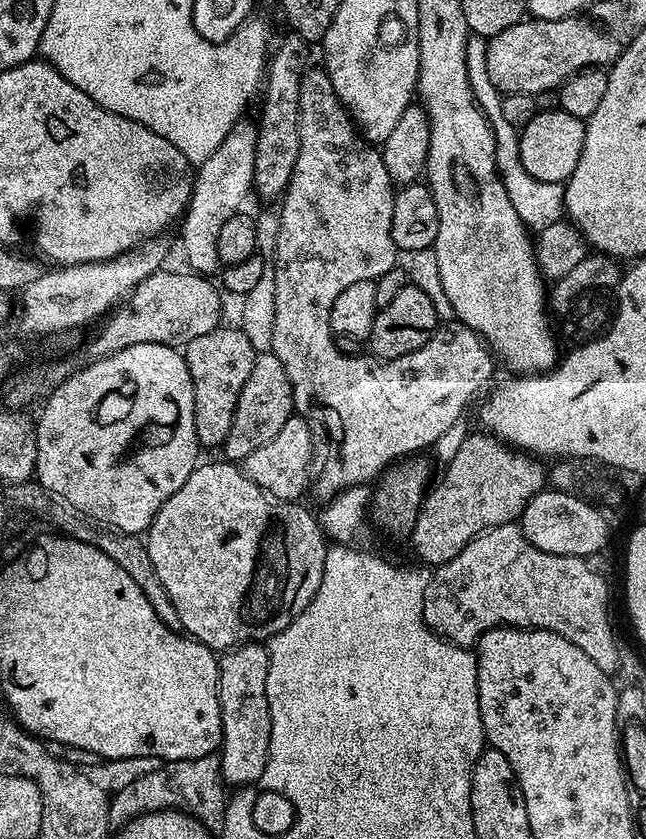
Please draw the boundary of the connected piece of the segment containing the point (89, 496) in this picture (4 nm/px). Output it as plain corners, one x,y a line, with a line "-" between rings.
139,344
126,346
126,350
118,350
101,360
85,363
85,368
77,367
72,375
58,385
43,401
44,409
40,412
40,420
35,421
36,445
38,458
36,459
35,479
48,491
56,496
66,498
71,505
82,510
86,515
108,522
120,531
135,534
147,533
152,520
162,510
162,506
178,490
182,490
182,482
190,478
190,474
198,466
196,455
202,452
200,443
196,440
196,427
194,426
194,386
190,378
188,364
184,360
183,351
177,350
170,344

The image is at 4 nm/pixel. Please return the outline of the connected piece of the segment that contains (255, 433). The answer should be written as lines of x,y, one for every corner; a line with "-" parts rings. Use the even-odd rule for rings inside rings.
264,350
257,355
254,370
250,370
250,378
246,378
246,386
242,386
242,394
238,394
238,406
234,410
234,422
230,426
230,434
226,434
222,445
223,459
228,462
242,462
258,446
266,446
282,426
293,416
292,387
290,378
286,378
286,370
282,362
271,350

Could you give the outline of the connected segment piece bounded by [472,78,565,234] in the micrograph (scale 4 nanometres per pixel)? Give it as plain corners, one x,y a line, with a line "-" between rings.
479,78
473,79
472,89
476,95
476,103
479,104
492,127
496,173
506,186
510,206
514,206
514,210
518,210
518,218
523,222
525,228
538,234
542,230
546,230
546,226
550,226
565,215
564,184
542,182
538,178
526,174
526,166
522,166
520,157
520,133
514,126
510,126
510,122
506,122
506,117
502,115
502,94
487,78
480,80

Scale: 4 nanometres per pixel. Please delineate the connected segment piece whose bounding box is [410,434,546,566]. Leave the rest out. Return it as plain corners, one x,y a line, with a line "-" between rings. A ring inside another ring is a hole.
491,434
480,435
484,436
465,435
462,446
458,446
458,454
447,461
445,468
448,469
445,470
444,477
435,481
434,487
425,495
424,502
420,505
410,541
412,540
412,548
421,560
417,560
421,565
439,566
450,562
474,537
503,524
519,521
530,500
546,488
546,468
545,465
540,465
543,463
535,455
517,450

